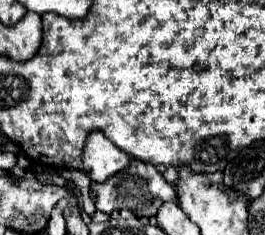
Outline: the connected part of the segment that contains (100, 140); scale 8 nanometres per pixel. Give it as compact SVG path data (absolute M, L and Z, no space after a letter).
M91 130L83 148L83 166L91 180L105 182L109 176L125 170L129 164L129 156L123 150L117 150L103 132Z

